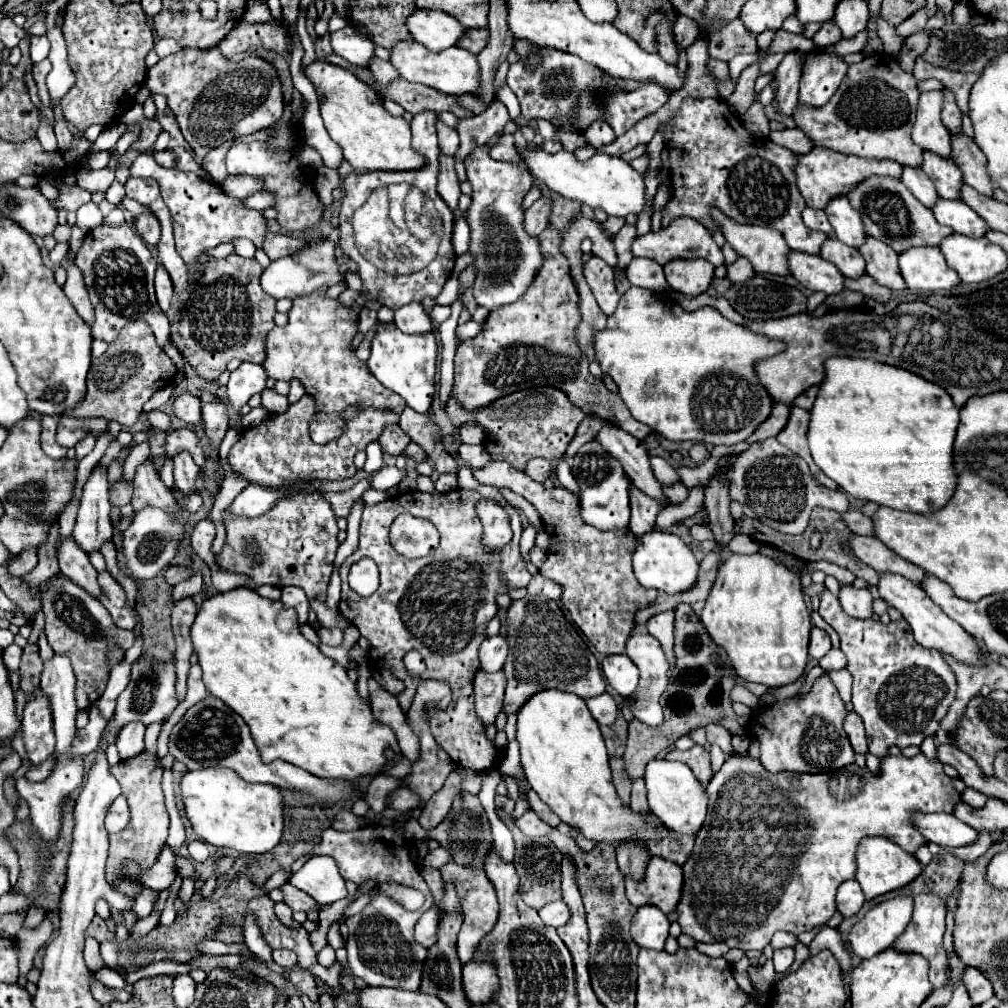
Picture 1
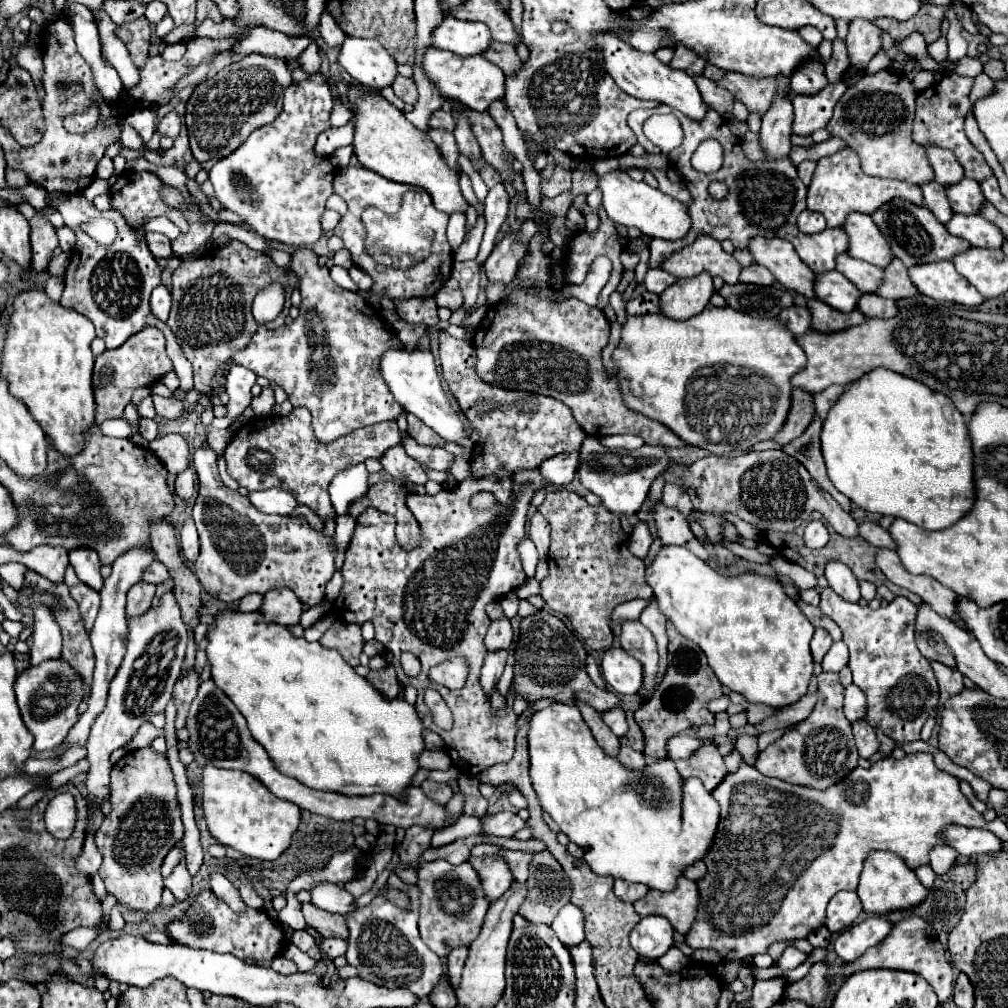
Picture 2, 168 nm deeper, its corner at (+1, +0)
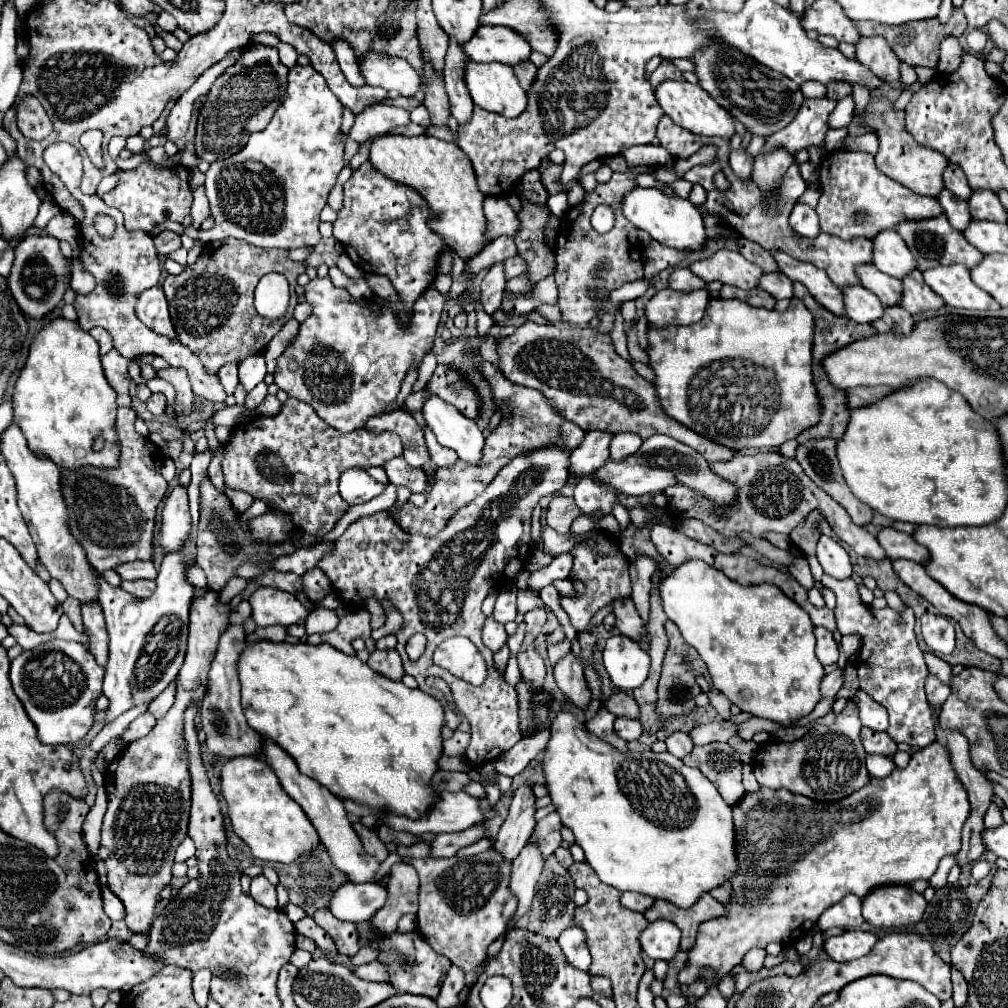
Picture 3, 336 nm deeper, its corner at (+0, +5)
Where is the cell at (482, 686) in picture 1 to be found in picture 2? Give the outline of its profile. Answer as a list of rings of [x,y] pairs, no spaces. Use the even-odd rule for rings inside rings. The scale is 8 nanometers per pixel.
[[[498,651],[498,653],[488,653],[486,655],[482,675],[480,675],[480,685],[484,687],[484,693],[492,695],[496,691],[496,683],[504,673],[506,659],[508,659],[508,651]]]

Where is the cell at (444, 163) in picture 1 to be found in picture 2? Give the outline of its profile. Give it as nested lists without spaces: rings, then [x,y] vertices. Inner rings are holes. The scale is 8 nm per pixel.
[[[432,129],[428,135],[438,145],[438,149],[442,153],[446,165],[450,169],[456,169],[458,167],[458,147],[456,147],[456,141],[454,141],[454,135],[448,135],[448,133],[436,131],[436,129]]]

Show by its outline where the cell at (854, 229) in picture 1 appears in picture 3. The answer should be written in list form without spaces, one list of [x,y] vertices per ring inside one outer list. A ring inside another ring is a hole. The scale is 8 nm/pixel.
[[[893,230],[881,232],[873,238],[873,264],[881,272],[899,280],[905,278],[909,270],[917,270],[917,260],[913,260],[903,238]]]

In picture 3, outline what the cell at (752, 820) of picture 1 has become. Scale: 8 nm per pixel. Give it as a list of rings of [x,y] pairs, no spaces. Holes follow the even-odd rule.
[[[939,742],[915,750],[905,770],[895,768],[885,780],[871,778],[865,788],[833,806],[817,804],[817,812],[813,800],[795,796],[787,790],[777,792],[761,788],[757,794],[747,794],[741,804],[733,808],[739,858],[739,874],[731,882],[733,900],[727,906],[725,918],[715,918],[699,926],[695,948],[689,952],[685,968],[677,974],[677,982],[685,986],[699,982],[701,972],[711,968],[715,978],[713,982],[705,980],[705,984],[719,984],[733,966],[741,964],[751,948],[765,948],[769,942],[779,942],[783,946],[791,944],[809,932],[817,924],[817,918],[847,894],[865,898],[879,886],[909,886],[915,880],[929,880],[939,860],[957,854],[961,848],[961,828],[969,818],[969,812],[971,804],[967,800],[967,790],[951,766],[949,750]]]

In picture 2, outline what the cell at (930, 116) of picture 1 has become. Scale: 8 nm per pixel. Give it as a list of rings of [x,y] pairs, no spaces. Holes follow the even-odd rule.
[[[928,143],[924,145],[926,149],[926,157],[936,173],[936,181],[944,187],[952,185],[952,183],[958,183],[964,175],[962,175],[962,167],[958,163],[958,159],[952,155],[952,151],[948,149],[942,149],[942,147],[936,147],[934,143]]]

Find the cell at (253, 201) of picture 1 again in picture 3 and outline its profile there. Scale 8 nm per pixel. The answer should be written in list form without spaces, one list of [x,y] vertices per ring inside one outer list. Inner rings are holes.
[[[201,188],[193,190],[193,206],[191,206],[191,228],[199,230],[201,220],[209,216],[209,200]]]

